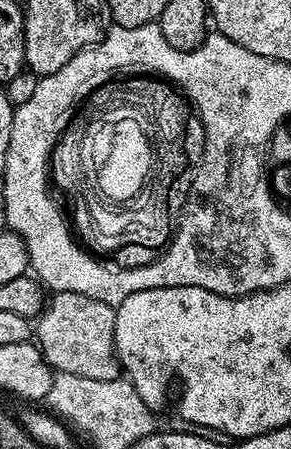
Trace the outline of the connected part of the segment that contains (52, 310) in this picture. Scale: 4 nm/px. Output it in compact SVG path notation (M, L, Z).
M53 292L40 316L35 320L35 340L49 367L63 374L79 374L79 378L115 380L119 376L119 357L115 346L115 308L107 302L87 298L87 294Z

